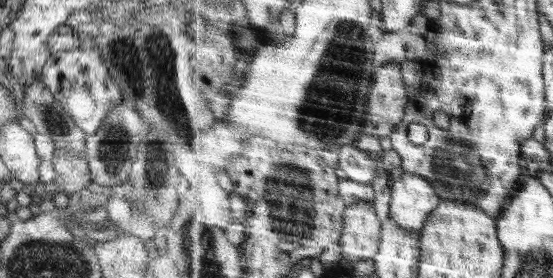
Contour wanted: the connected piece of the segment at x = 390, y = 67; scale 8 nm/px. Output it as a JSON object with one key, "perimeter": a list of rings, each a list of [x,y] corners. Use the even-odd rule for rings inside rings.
{"perimeter":[[[390,62],[375,76],[365,133],[380,140],[392,136],[406,117],[411,97],[402,68],[400,62]]]}

